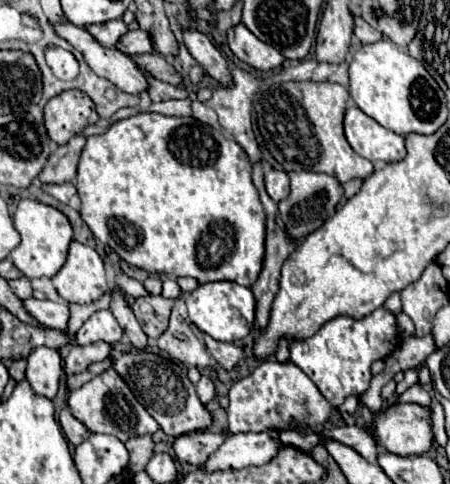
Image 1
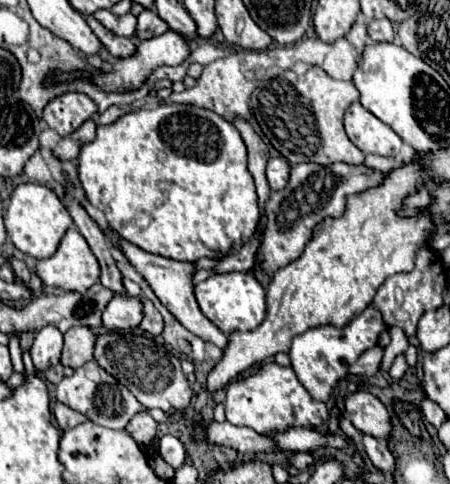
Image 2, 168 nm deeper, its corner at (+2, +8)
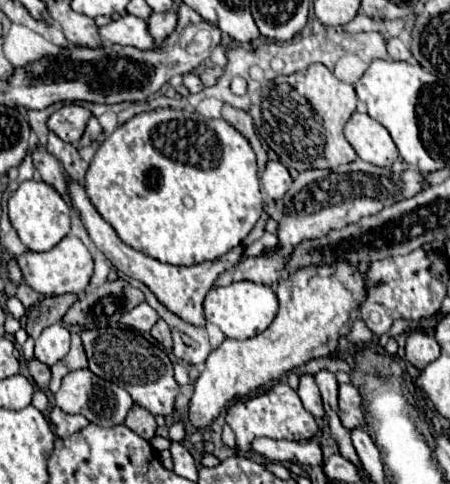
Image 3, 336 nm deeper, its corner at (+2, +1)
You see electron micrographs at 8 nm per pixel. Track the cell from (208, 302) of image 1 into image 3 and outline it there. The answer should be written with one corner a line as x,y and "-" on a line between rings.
237,281
227,287
215,285
205,295
205,303
203,303
205,319
217,325
225,333
225,337
233,337
233,339
247,339
247,337
263,333
275,319
277,307
279,305
277,305
277,297
273,289
267,285
251,283
251,281

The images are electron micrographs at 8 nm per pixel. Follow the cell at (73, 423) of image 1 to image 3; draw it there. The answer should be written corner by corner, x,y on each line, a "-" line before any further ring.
53,407
49,419
51,419
53,427
55,427
57,437
69,437
69,435
83,429
89,423
83,415
69,415
69,413
63,413
59,407

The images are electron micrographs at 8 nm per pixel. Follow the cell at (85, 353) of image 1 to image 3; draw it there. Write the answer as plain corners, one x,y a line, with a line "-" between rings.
71,333
71,351
51,367
51,393
57,393
59,385
61,385
61,379
71,373
71,371
77,371
77,369
83,369
87,367
87,355
85,355
85,349
83,349
83,343
81,343
81,337
79,333

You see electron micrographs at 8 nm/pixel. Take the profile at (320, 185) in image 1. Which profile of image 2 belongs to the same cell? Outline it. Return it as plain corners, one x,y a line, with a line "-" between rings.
335,162
329,166
297,164
291,170
289,184
279,192
271,192
265,202
267,228
261,240
261,248
255,254
255,268
265,274
273,274
275,270
297,260
307,242
311,240
315,226
319,226
325,218
339,218
345,212
347,196
361,194
369,188
381,186
385,176
387,174
367,168
365,164
359,166
349,166
345,162

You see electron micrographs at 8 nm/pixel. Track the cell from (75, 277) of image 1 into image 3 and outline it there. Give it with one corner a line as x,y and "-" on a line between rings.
67,235
63,241
59,241
51,251
45,253
33,253
27,251
23,257
17,259
25,283
33,287
41,295
65,295
65,293
83,293
89,285
89,279
93,275
93,257
89,249
83,245
81,239

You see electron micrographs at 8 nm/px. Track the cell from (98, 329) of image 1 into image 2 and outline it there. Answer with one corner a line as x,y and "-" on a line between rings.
121,294
109,302
109,308
105,308
103,326
109,330
129,330
129,328
137,328
141,320
143,320
141,298

